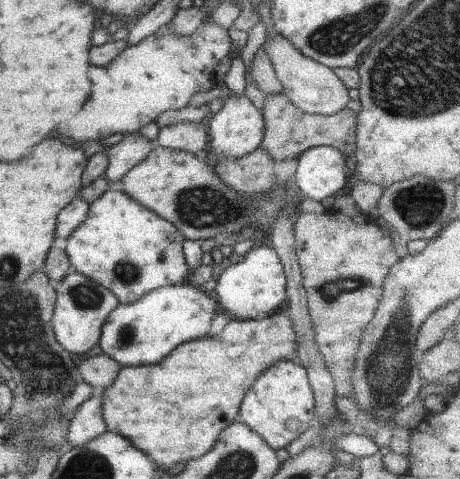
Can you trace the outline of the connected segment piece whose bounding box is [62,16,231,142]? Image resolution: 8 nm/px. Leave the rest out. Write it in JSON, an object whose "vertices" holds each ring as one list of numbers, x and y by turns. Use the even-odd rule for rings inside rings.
{"vertices":[[209,16,190,36,170,34,170,24,164,24,152,36,126,47,108,66,90,66,88,80,92,82,92,96,88,102,66,122,70,128,62,134,78,142,101,140,112,134,140,131,158,114,166,110,180,110,188,106,194,93,208,92,216,84,216,66,230,53,228,32,212,22]]}

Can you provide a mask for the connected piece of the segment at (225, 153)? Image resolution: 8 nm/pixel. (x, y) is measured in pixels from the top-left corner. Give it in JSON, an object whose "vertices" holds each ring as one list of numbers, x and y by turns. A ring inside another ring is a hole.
{"vertices":[[231,94,224,99,224,104,218,112,208,117,205,121,210,136,209,155,214,160,218,156,222,158,242,158,253,150,261,147,265,135,265,120,261,110,256,108,247,96]]}

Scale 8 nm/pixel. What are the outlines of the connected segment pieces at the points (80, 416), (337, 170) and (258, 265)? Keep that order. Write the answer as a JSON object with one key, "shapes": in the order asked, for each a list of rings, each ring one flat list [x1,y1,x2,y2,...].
{"shapes":[[[92,396,76,407,75,413,67,424,66,440,70,446,78,448,78,446,84,446,86,442,94,440,102,432,106,432,106,426,102,422,100,398]],[[314,146,299,154,295,181,307,198,320,202,344,186,349,164,333,146]],[[270,246,250,249,238,264,231,265,220,276,213,295,220,310,229,312,244,321,245,319,262,319,279,311,287,300,287,279,279,256]]]}

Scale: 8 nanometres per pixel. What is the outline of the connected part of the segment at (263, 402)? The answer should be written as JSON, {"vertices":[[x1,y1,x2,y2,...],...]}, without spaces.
{"vertices":[[286,359,274,362,256,377,242,399,238,416,240,422,262,436,273,449,287,447,292,440,311,428,316,423,315,419,315,398,307,370]]}

